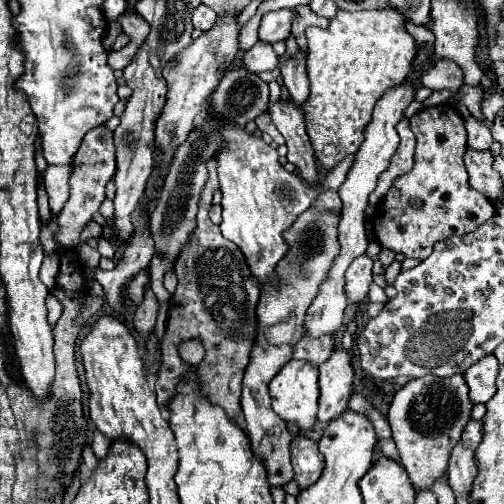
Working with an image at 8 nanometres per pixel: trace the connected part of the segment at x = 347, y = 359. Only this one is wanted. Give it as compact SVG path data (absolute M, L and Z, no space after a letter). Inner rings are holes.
M334 348L332 356L318 366L320 370L320 408L318 420L330 422L348 408L348 400L354 392L354 368L352 356L344 348Z

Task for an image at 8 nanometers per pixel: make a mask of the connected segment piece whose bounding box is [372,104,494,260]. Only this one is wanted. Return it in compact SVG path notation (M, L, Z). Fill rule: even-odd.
M440 104L434 108L426 108L410 118L410 128L416 136L416 154L414 154L414 168L404 174L402 178L396 178L390 192L382 200L380 208L372 219L376 242L382 248L388 248L392 252L402 252L406 258L418 258L424 260L430 256L432 246L440 240L450 238L452 234L466 234L472 232L478 224L486 222L494 216L494 204L480 192L472 190L468 186L468 172L462 162L462 156L466 152L466 130L464 130L464 118L458 114L458 110L450 104ZM412 200L420 200L422 206L416 208Z

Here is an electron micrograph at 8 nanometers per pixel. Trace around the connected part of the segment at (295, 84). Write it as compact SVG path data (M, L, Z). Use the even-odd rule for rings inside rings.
M298 52L294 54L282 68L282 78L284 84L290 92L292 102L302 110L304 102L308 100L308 76L306 76L306 62L304 62L304 54Z

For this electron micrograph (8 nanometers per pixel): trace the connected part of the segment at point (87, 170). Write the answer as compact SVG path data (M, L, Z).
M98 126L94 130L90 130L78 152L74 154L72 160L72 176L70 176L70 198L64 204L60 216L58 216L58 224L60 224L60 232L56 234L60 246L64 248L74 248L80 246L80 230L92 220L92 216L98 212L100 202L104 200L104 186L106 182L114 176L116 170L116 162L114 162L114 142L112 142L112 132L106 130L104 126Z

